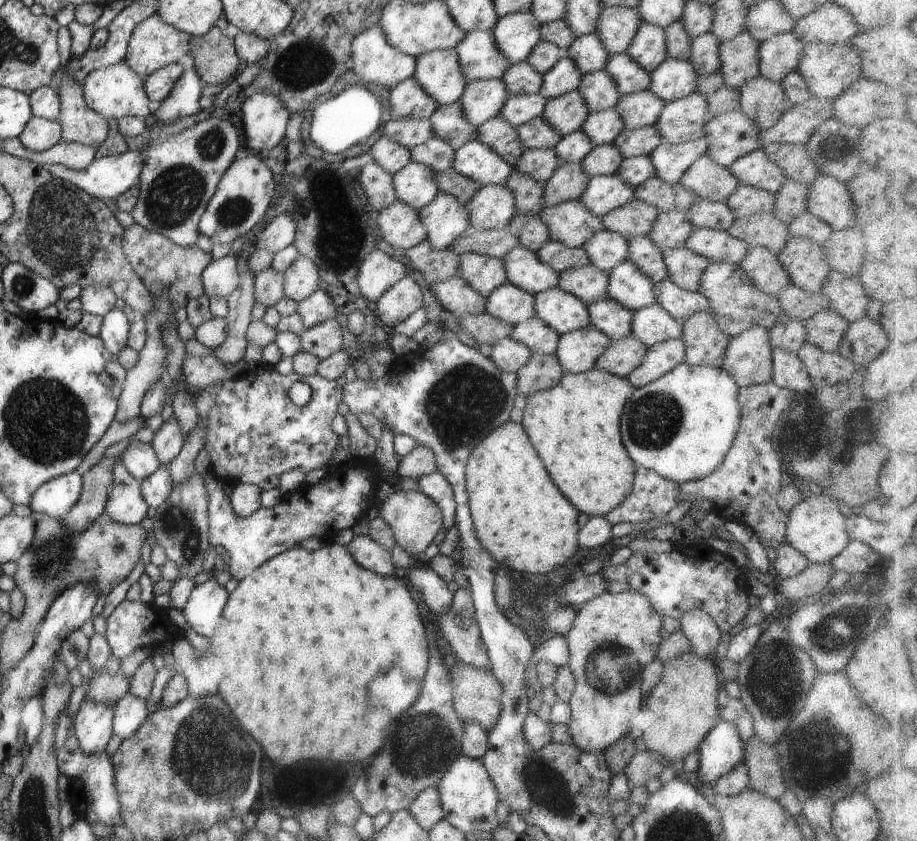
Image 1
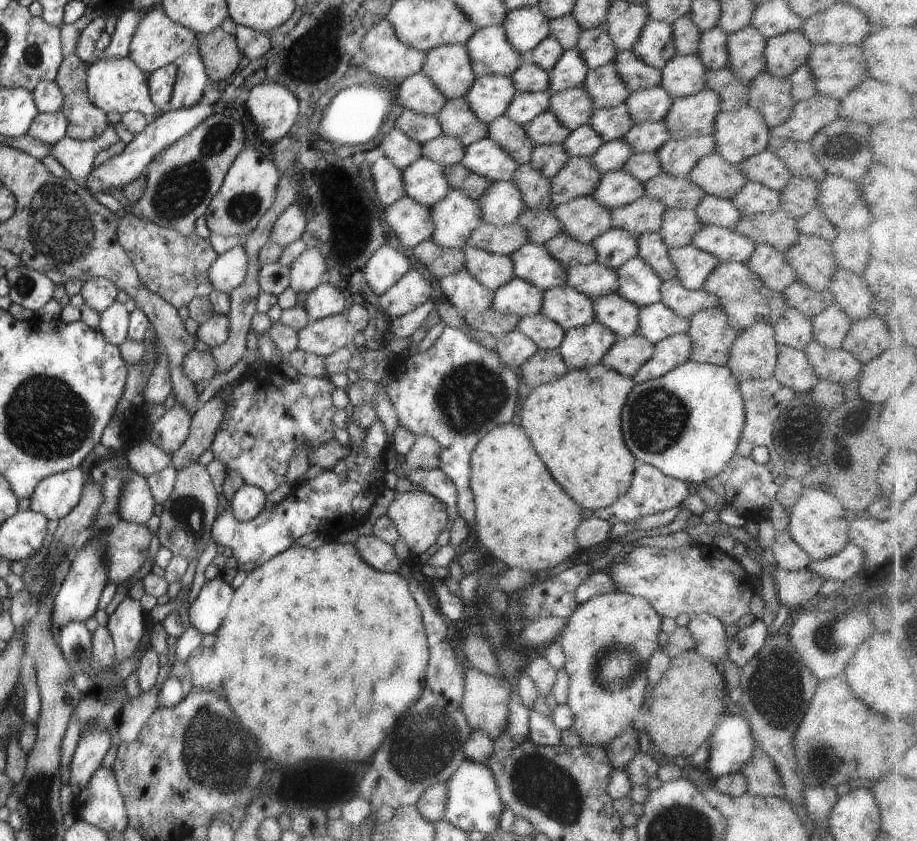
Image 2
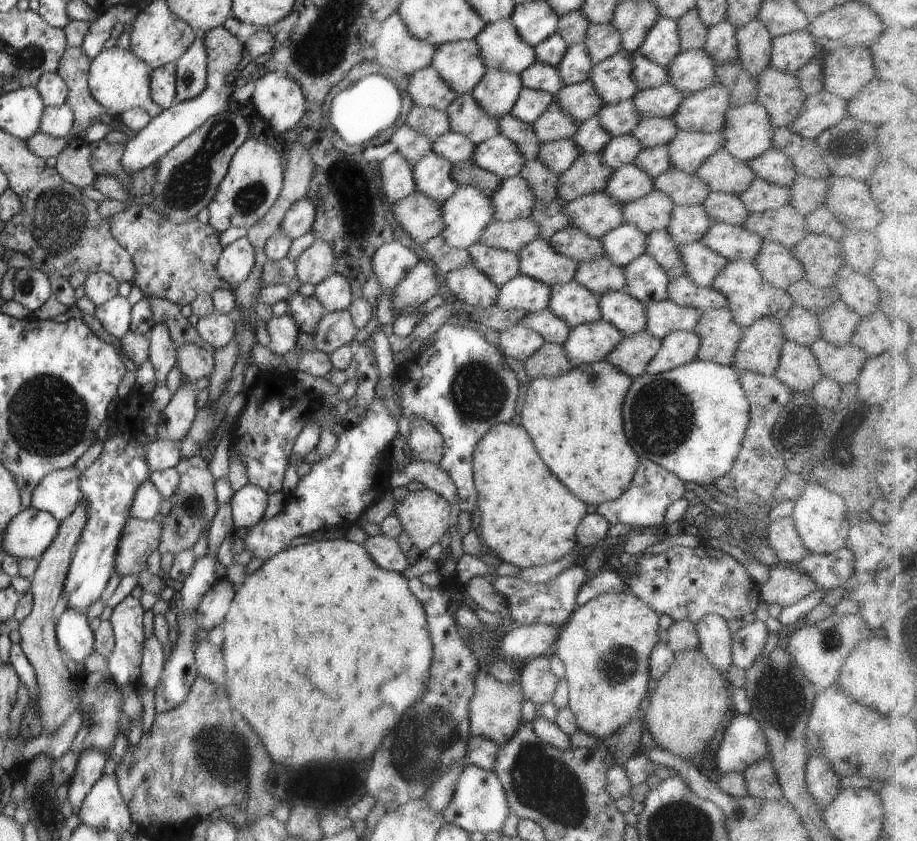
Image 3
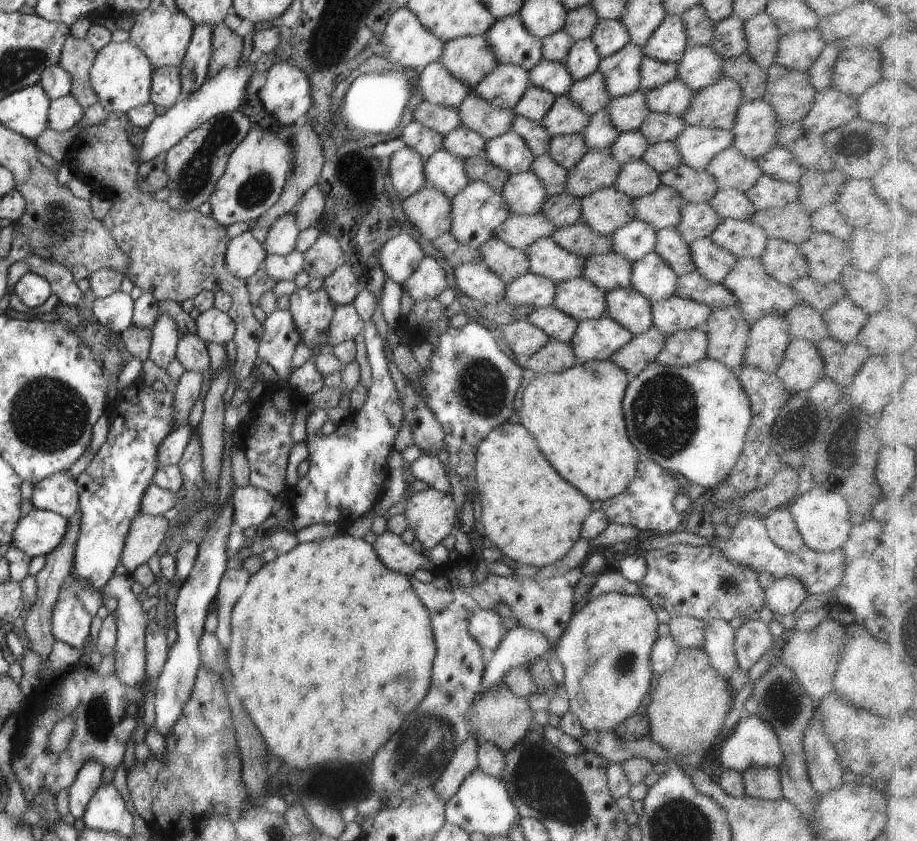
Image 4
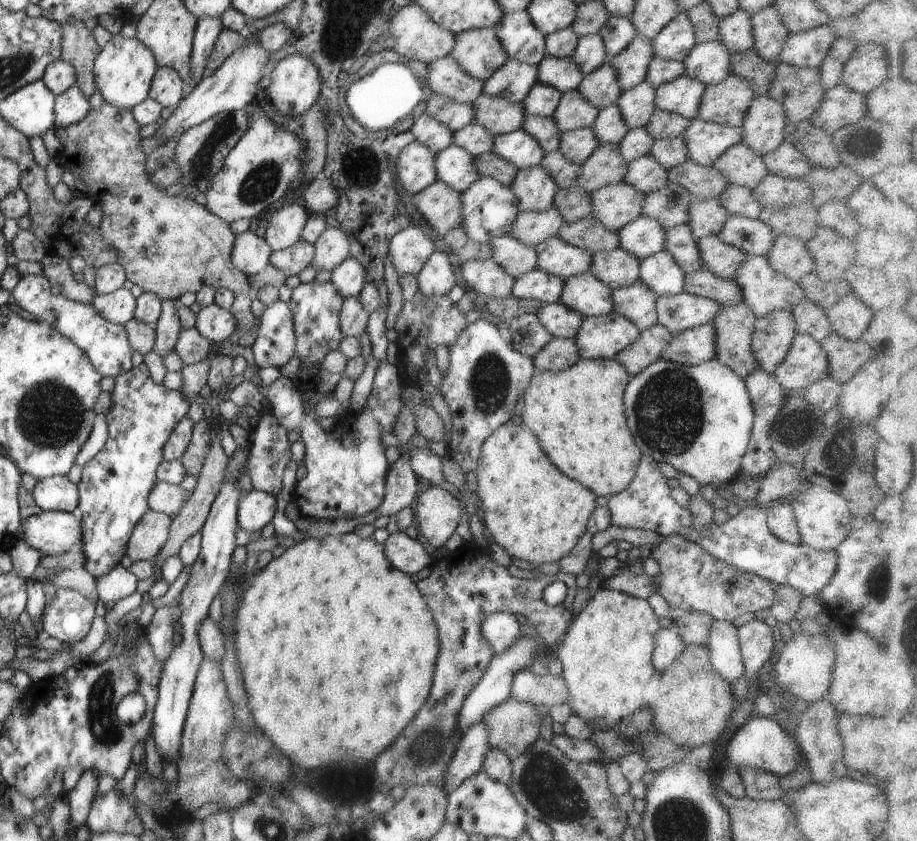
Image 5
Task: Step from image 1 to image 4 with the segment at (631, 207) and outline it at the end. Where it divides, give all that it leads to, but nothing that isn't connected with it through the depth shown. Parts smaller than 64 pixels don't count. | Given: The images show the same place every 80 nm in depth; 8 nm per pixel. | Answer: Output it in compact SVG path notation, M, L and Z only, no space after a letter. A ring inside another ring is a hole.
M660 185L654 192L635 199L632 208L636 219L660 230L680 222L680 209L686 203L673 188Z

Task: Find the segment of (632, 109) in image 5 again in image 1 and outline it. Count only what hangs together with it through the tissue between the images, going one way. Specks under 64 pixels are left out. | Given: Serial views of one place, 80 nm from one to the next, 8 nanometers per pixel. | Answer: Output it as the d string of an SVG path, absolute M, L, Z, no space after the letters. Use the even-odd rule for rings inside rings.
M614 108L589 113L581 126L581 131L594 145L605 145L612 143L624 128L624 121L621 120Z

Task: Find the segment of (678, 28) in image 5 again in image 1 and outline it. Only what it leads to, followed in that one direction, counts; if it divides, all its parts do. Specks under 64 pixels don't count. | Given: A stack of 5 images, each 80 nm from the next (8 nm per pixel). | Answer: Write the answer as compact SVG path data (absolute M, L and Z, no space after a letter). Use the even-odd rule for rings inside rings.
M642 22L625 53L638 66L651 73L661 62L664 62L664 59L668 58L665 42L665 29Z

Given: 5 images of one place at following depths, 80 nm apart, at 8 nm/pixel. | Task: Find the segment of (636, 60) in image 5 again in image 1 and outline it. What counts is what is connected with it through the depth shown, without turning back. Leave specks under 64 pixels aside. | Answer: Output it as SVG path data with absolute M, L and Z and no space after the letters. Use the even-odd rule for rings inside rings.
M605 70L582 75L577 89L590 113L614 109L622 96L614 79Z

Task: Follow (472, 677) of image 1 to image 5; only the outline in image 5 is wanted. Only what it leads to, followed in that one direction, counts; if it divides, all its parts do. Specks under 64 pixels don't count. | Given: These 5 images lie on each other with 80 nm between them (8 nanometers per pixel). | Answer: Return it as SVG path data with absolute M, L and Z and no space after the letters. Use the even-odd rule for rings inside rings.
M513 696L485 712L480 722L488 729L491 748L500 749L510 760L540 737L541 716L537 708Z

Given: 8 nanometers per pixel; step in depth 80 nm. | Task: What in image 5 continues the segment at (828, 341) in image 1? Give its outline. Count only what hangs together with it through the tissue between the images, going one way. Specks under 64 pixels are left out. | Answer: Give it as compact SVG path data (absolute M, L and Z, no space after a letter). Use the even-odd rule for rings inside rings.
M846 295L834 306L825 310L832 332L849 341L860 341L874 312L862 304L862 299Z

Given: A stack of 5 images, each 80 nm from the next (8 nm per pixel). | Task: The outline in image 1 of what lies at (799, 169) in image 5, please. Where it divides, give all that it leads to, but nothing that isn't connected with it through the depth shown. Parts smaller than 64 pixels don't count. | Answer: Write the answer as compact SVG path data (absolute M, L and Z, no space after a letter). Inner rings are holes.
M756 149L738 158L727 168L740 185L764 189L776 194L787 179L780 167L772 163L763 149Z

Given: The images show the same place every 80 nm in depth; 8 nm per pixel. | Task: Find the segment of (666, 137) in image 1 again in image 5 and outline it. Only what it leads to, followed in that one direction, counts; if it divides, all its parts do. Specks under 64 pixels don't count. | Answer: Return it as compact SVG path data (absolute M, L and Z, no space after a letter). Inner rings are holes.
M730 73L722 82L705 88L694 119L741 127L748 105L756 98L750 83Z

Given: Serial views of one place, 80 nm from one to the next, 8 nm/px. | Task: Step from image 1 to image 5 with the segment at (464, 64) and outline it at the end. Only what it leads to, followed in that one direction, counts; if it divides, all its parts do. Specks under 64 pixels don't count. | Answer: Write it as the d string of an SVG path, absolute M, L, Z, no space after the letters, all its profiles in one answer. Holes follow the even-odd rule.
M526 9L506 13L496 28L509 58L531 66L546 58L546 34L532 24Z

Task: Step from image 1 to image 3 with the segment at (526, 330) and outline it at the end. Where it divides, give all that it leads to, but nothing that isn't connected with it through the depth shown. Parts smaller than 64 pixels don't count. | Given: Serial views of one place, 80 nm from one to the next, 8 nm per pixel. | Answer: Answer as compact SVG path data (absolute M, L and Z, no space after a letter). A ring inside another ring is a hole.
M547 308L534 314L527 313L519 324L539 334L546 343L557 345L566 342L571 329L567 322L552 314Z

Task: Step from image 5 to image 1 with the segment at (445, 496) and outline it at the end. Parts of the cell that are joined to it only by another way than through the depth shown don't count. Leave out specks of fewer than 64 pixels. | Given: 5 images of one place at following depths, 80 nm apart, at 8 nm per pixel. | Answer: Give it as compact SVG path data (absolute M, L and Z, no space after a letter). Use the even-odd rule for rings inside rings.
M394 491L382 502L379 517L393 530L395 541L412 557L424 555L434 537L443 528L443 516L440 507L423 492Z

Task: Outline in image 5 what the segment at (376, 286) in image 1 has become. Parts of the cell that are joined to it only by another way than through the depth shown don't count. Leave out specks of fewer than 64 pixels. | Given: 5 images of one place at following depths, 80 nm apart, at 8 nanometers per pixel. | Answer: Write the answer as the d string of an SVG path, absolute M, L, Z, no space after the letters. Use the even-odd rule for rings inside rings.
M408 226L390 240L387 260L398 275L418 274L435 251L434 241L420 227Z

